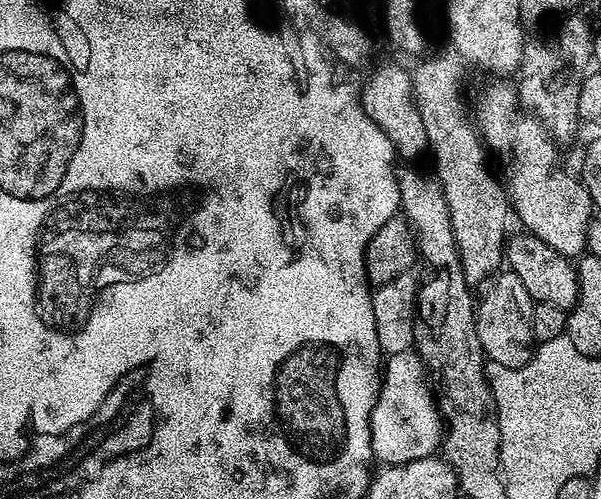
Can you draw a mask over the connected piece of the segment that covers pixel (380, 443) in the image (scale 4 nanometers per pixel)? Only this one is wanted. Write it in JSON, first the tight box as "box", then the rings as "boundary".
{"box":[371,350,443,466],"boundary":[[[406,350],[400,354],[392,354],[386,359],[385,369],[381,374],[381,385],[379,388],[379,396],[375,400],[375,407],[371,413],[371,453],[376,459],[380,458],[380,463],[390,464],[392,466],[400,466],[403,462],[412,462],[413,460],[421,460],[422,458],[432,457],[440,449],[441,439],[443,436],[443,423],[439,417],[439,407],[435,401],[432,387],[429,385],[428,375],[425,373],[423,362],[418,353]]]}

